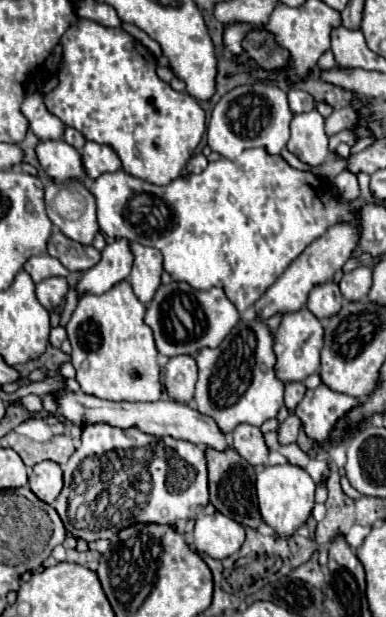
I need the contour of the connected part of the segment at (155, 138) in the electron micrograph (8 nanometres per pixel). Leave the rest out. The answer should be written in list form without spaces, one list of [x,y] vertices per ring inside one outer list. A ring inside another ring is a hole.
[[[80,19],[76,25],[72,25],[72,27],[64,33],[64,37],[62,37],[62,49],[64,49],[64,55],[62,55],[62,67],[60,67],[60,75],[58,75],[60,85],[46,95],[46,107],[48,107],[48,111],[54,113],[58,119],[62,119],[68,127],[78,129],[88,141],[96,141],[96,143],[106,143],[106,145],[110,145],[110,147],[120,155],[120,159],[122,159],[122,169],[124,169],[126,173],[130,173],[130,175],[134,175],[134,177],[138,177],[138,179],[144,179],[144,181],[148,181],[148,183],[154,183],[154,185],[168,185],[170,181],[174,181],[174,179],[180,175],[180,171],[186,167],[186,163],[188,163],[188,159],[192,157],[194,149],[198,147],[198,143],[200,143],[200,139],[202,139],[202,131],[206,131],[204,111],[202,111],[202,107],[198,105],[198,101],[192,99],[188,93],[178,93],[178,91],[174,91],[168,83],[164,83],[164,81],[156,75],[156,61],[154,61],[152,53],[150,53],[146,47],[142,47],[142,43],[140,43],[138,39],[134,39],[130,33],[126,33],[122,27],[114,27],[114,29],[112,29],[112,27],[102,27],[102,25],[98,25],[98,23],[94,23],[94,21],[88,21],[88,19]]]

